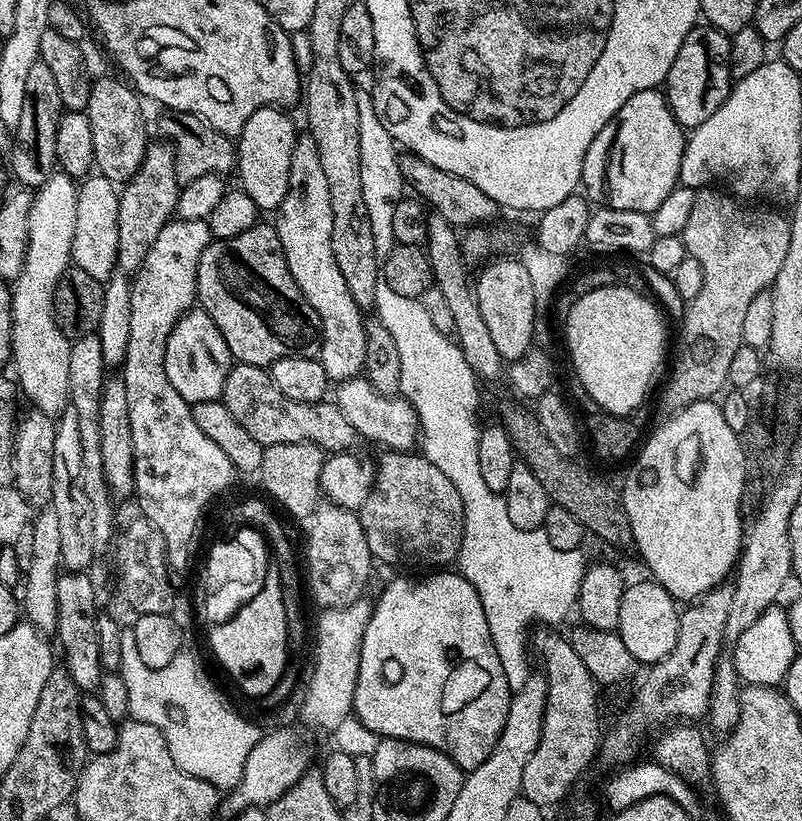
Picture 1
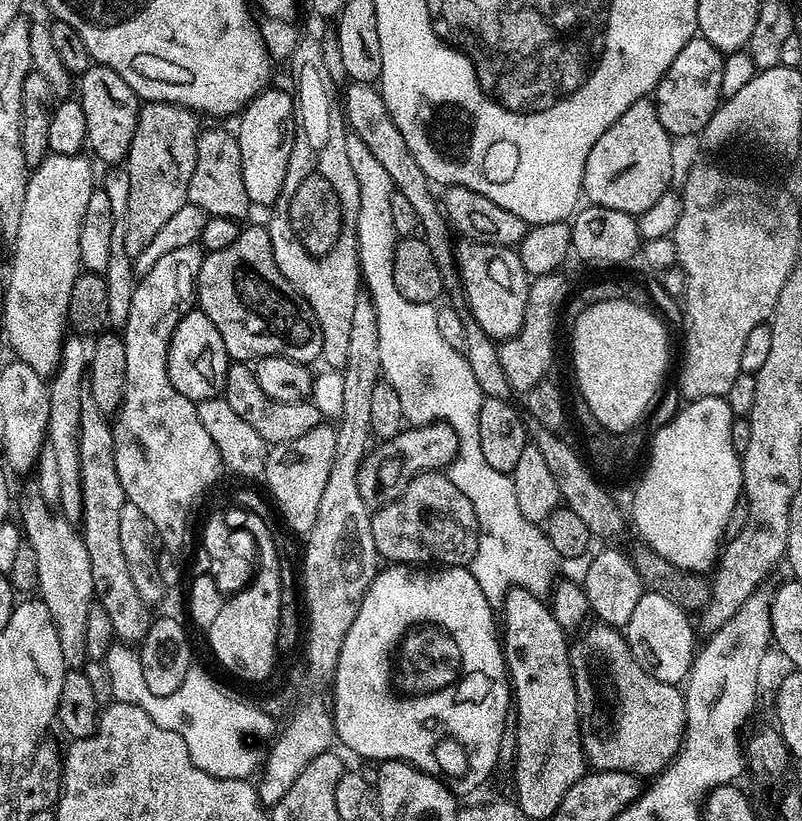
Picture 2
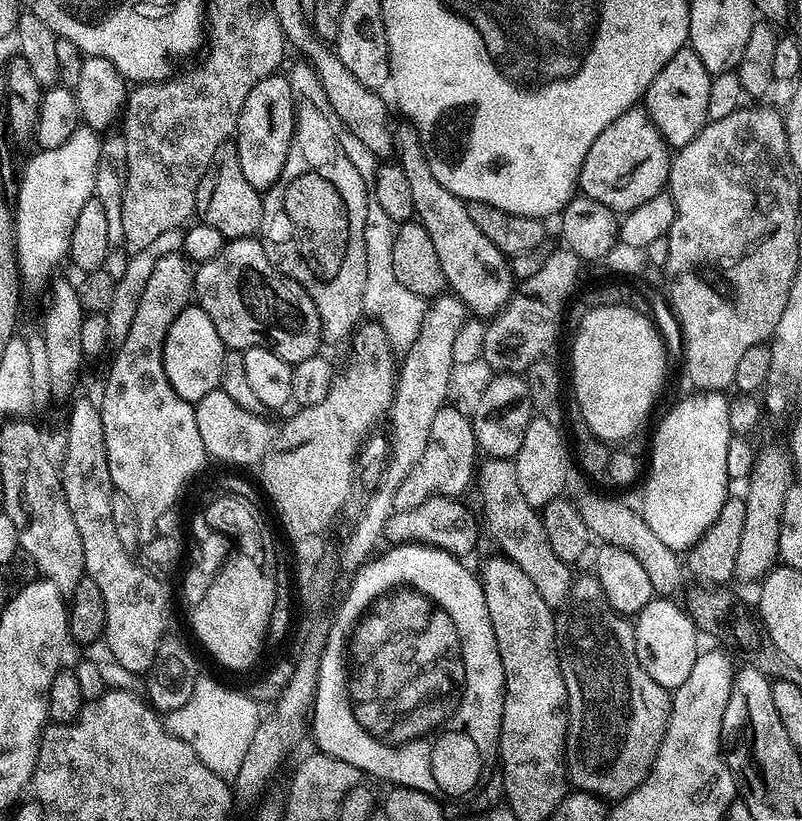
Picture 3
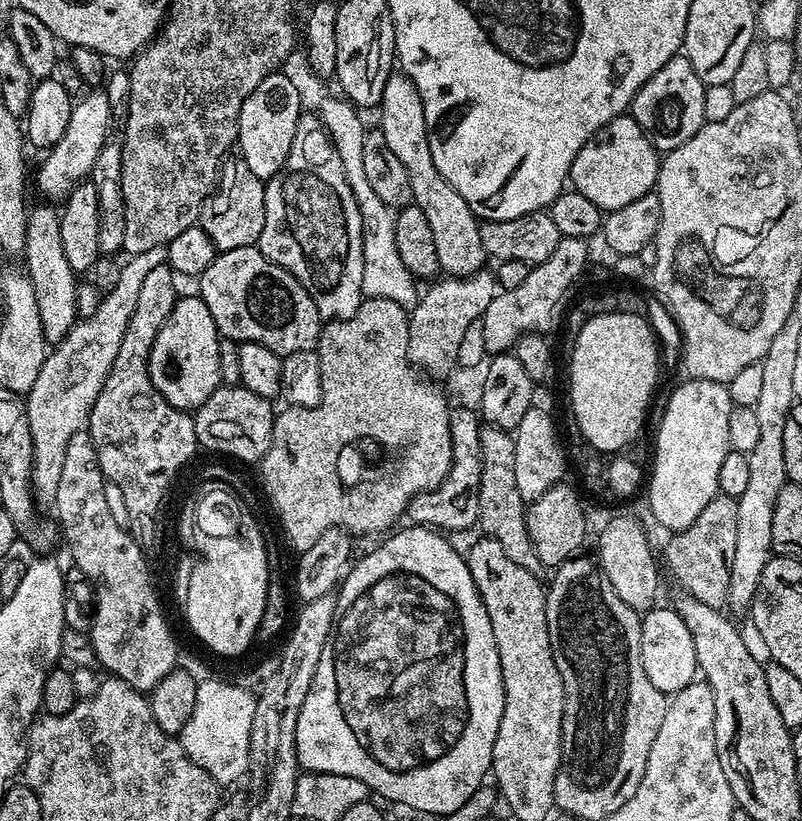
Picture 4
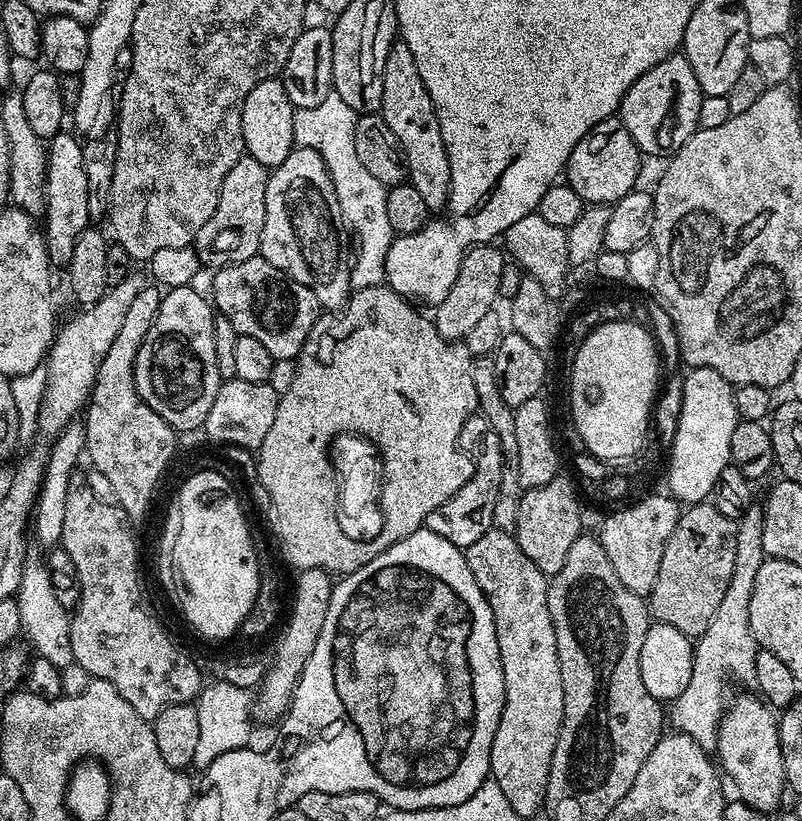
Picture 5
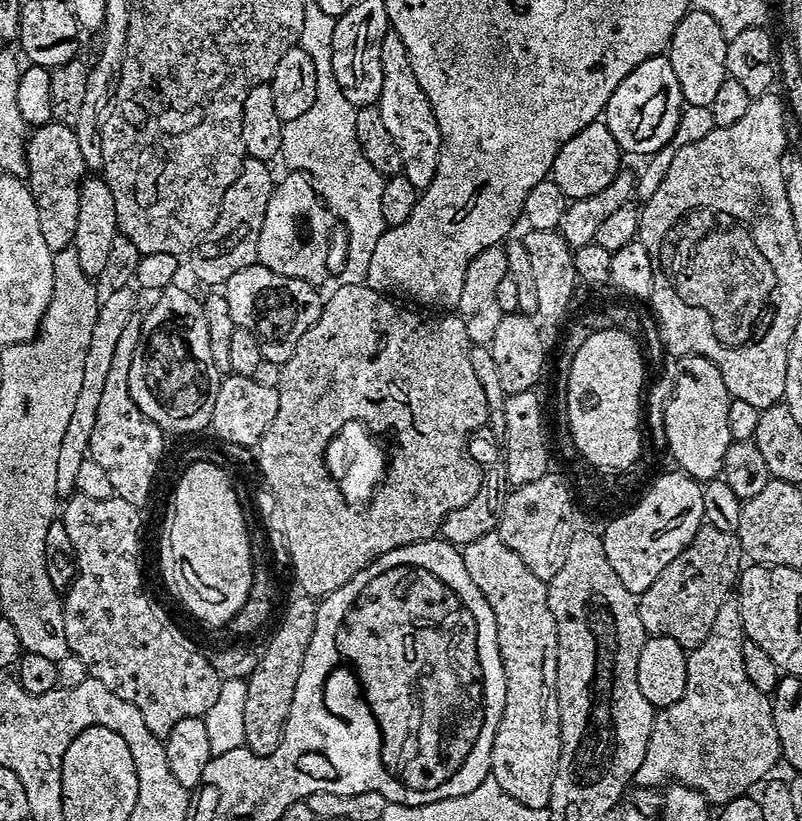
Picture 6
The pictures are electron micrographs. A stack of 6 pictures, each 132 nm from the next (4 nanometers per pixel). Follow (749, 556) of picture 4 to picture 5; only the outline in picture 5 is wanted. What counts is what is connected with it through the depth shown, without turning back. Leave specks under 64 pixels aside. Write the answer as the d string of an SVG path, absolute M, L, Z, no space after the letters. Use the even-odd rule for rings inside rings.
M763 507L748 508L740 517L736 525L734 574L730 574L730 586L726 586L726 594L722 597L722 603L719 604L714 618L710 618L710 626L706 626L704 633L695 641L690 683L670 704L671 727L694 738L694 742L698 742L698 746L705 750L715 749L716 746L720 718L726 707L724 687L727 686L728 680L741 680L742 683L751 685L756 679L754 658L758 645L750 630L750 598L754 595L754 578L758 578L758 569L766 559L762 546L763 525Z

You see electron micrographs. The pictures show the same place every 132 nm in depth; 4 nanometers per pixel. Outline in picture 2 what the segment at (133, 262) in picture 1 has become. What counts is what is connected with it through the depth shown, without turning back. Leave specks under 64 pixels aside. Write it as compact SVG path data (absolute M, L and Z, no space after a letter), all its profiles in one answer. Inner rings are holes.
M154 100L141 107L126 161L130 174L130 196L126 198L126 210L122 214L122 231L128 256L135 258L142 254L142 250L150 246L150 238L154 238L154 234L162 230L163 223L168 222L171 215L187 201L190 174L194 172L196 161L196 139L202 131L202 125L196 120L199 120L197 113L191 108L183 108L181 104L163 104Z

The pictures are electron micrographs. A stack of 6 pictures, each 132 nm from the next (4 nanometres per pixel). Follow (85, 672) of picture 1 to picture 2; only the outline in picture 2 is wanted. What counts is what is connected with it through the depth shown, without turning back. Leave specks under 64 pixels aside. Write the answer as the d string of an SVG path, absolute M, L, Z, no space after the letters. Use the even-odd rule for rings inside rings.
M32 498L21 506L18 523L26 541L34 548L37 558L38 596L44 601L46 610L50 610L50 618L58 634L58 646L61 647L65 665L72 670L83 669L86 663L86 614L90 614L90 606L96 594L94 577L90 575L90 554L86 554L83 535L73 521L66 519L59 511L53 510L39 498Z

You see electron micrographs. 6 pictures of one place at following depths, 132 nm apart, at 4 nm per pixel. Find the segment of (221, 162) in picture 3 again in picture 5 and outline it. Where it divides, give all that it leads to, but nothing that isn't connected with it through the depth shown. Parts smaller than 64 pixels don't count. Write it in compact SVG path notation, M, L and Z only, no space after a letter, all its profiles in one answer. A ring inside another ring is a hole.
M245 154L234 162L222 190L218 194L218 206L210 214L210 222L198 230L194 247L201 265L213 270L234 266L238 262L257 259L262 242L262 230L266 222L266 186L270 169L262 166L258 158Z

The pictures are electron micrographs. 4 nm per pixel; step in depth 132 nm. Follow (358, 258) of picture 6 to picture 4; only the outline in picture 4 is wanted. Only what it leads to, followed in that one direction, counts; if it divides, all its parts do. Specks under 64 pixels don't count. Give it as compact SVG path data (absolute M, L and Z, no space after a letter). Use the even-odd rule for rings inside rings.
M335 94L324 100L318 107L318 115L332 139L332 145L338 150L338 158L342 158L342 170L346 170L346 182L354 194L354 202L358 204L358 214L362 214L362 290L365 297L390 298L390 302L398 302L405 306L415 305L418 299L417 281L406 270L402 258L398 255L398 245L394 243L394 226L396 212L374 194L366 179L366 165L362 163L362 142L366 124L360 121L361 113L355 104L351 104L343 95Z

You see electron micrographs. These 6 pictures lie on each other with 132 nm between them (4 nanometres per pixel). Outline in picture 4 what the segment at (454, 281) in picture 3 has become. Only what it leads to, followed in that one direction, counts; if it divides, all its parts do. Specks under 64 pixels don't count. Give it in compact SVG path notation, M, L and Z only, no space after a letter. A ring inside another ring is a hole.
M396 70L388 77L386 90L382 90L382 98L378 105L380 120L378 127L386 134L386 142L390 150L400 161L410 178L412 203L418 205L422 214L430 221L430 231L434 233L434 247L438 249L438 262L441 273L448 276L473 276L481 271L489 259L486 250L482 250L481 221L466 206L466 198L438 174L438 166L434 166L434 157L430 155L430 142L426 130L426 110L422 110L422 98L418 98L418 90L414 82L403 72Z

